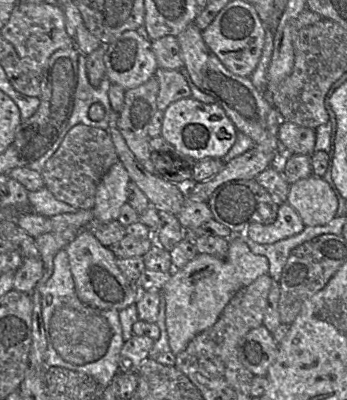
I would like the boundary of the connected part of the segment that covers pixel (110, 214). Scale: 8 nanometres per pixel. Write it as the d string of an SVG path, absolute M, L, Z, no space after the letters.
M118 161L109 169L99 183L95 203L91 209L95 223L117 220L121 207L127 203L129 175Z

